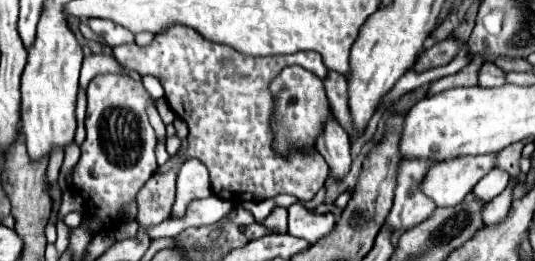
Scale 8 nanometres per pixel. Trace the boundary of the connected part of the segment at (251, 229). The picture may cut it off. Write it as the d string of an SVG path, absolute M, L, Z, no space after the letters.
M254 222L245 227L244 234L249 241L258 239L259 237L270 235L272 231L269 231L266 227L263 227L259 223Z

